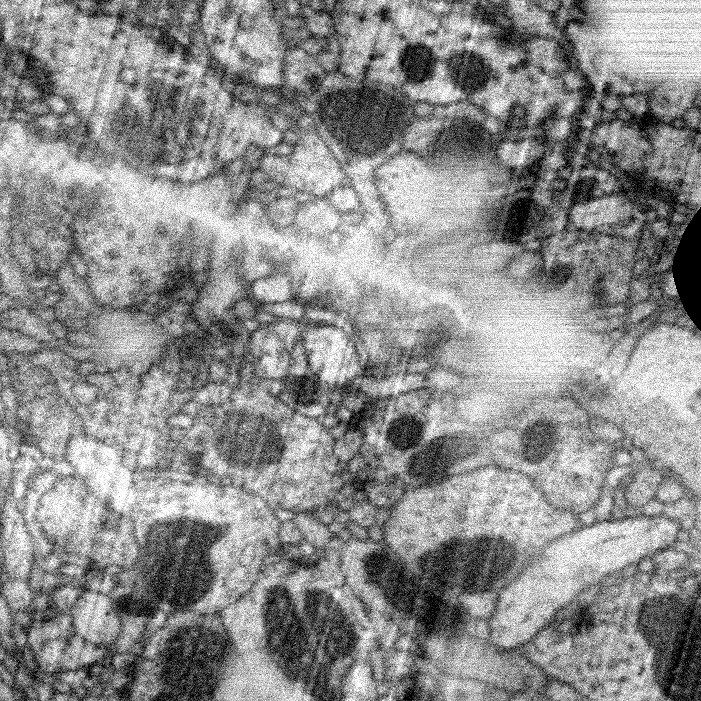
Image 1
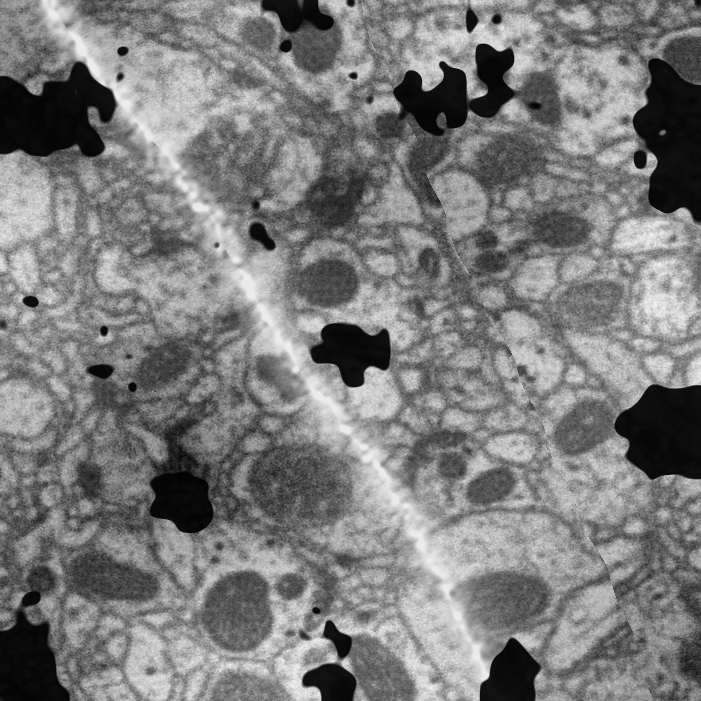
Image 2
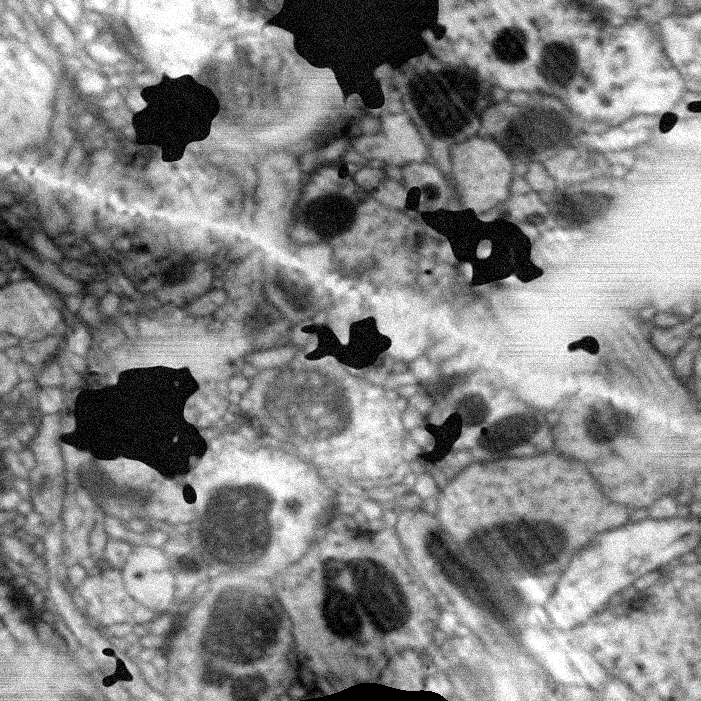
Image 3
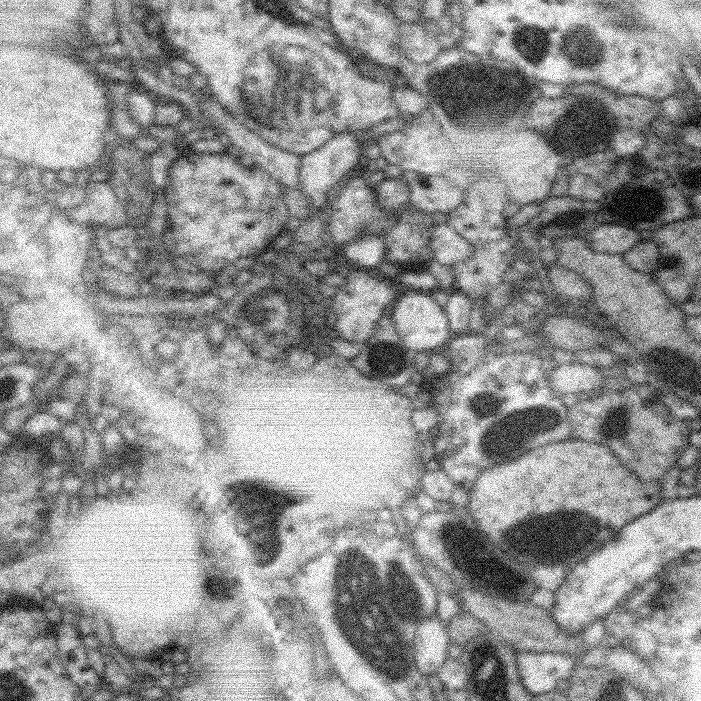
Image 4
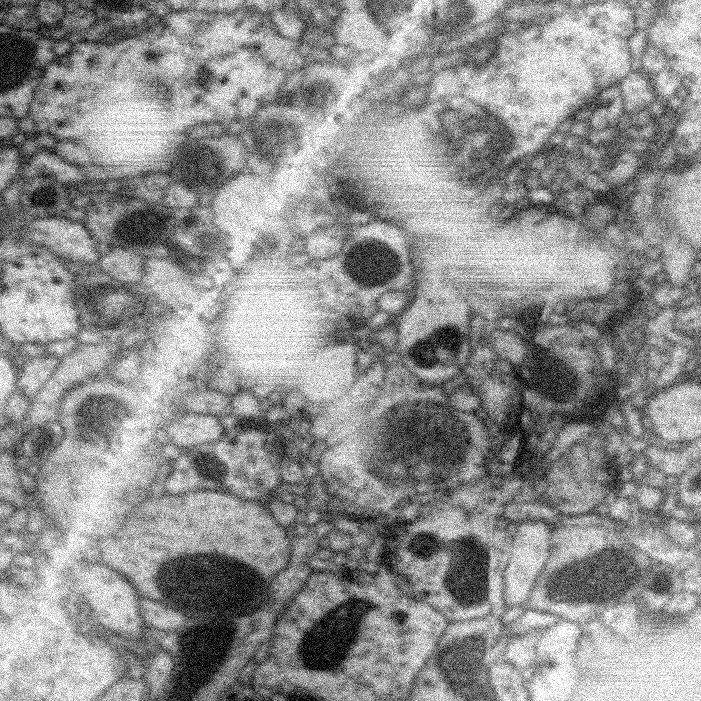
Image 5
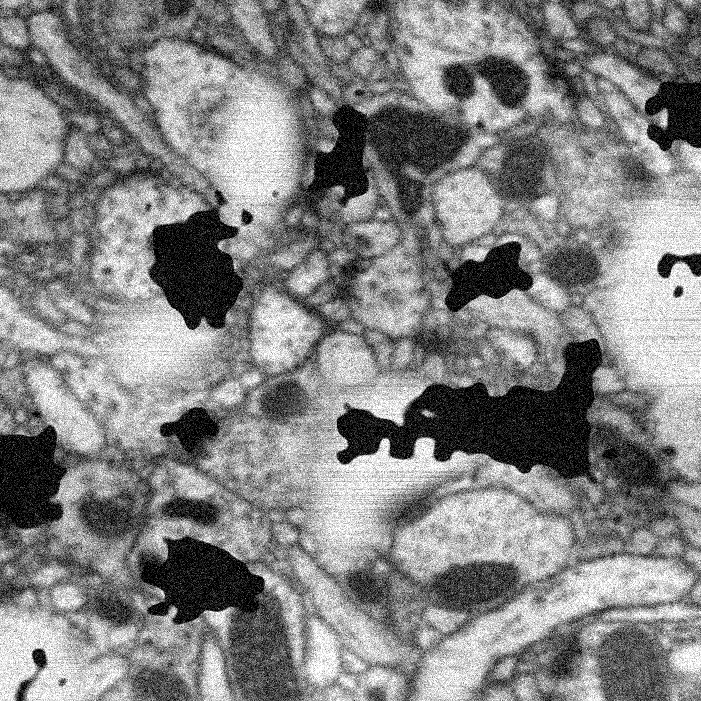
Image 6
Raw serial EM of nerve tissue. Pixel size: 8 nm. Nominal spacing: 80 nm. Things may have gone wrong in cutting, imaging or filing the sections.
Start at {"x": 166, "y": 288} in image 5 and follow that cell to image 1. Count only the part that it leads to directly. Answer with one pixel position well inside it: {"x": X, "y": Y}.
{"x": 492, "y": 257}

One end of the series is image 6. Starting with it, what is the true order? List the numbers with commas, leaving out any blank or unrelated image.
6, 4, 1, 3, 2, 5

